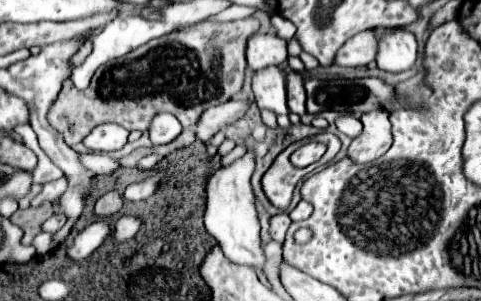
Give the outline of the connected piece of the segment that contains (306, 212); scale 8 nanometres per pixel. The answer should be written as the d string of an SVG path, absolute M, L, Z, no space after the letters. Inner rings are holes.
M299 202L291 212L289 212L289 218L291 220L305 220L311 216L311 204L309 202Z

